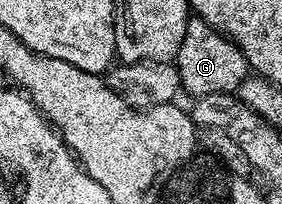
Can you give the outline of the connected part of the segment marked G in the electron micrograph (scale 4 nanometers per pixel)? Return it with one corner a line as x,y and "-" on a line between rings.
190,18
187,22
186,34
178,50
175,67
181,79
182,89
186,93
189,91
190,97
193,98
216,92
236,93
237,87
251,72
245,55
233,45
233,41
200,18

